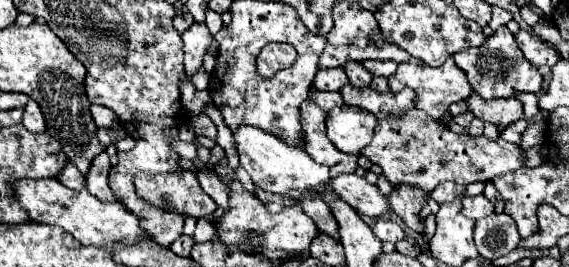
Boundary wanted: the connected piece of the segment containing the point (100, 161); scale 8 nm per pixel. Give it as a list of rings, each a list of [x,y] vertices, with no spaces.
[[[102,152],[92,160],[90,170],[86,174],[86,188],[100,200],[116,200],[108,186],[108,172],[110,172],[110,160],[108,154]]]

